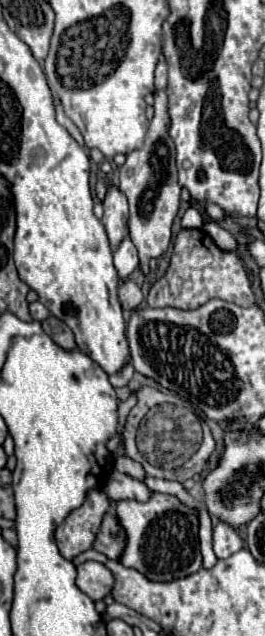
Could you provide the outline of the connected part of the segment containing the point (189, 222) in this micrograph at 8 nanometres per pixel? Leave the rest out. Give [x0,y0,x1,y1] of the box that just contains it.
[181,206,203,229]

